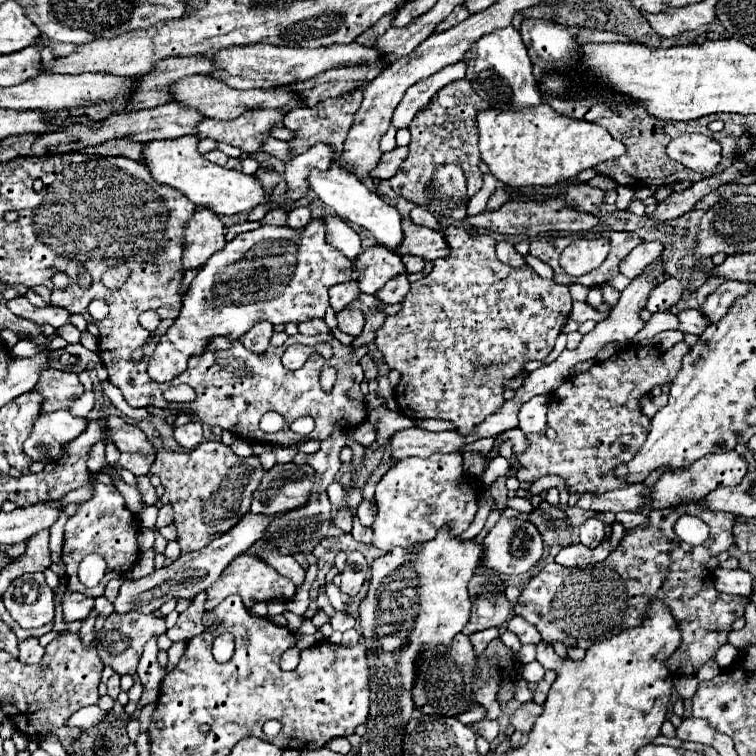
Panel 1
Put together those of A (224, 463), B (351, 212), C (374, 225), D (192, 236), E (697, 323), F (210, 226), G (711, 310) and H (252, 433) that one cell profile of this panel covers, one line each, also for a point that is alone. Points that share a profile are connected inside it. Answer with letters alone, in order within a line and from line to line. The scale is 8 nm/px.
A
B C
D F
E
G
H

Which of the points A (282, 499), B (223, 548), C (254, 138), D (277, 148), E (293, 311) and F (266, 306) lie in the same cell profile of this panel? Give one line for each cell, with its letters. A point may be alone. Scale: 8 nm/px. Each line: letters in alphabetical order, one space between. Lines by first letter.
A
B
C
D
E F

